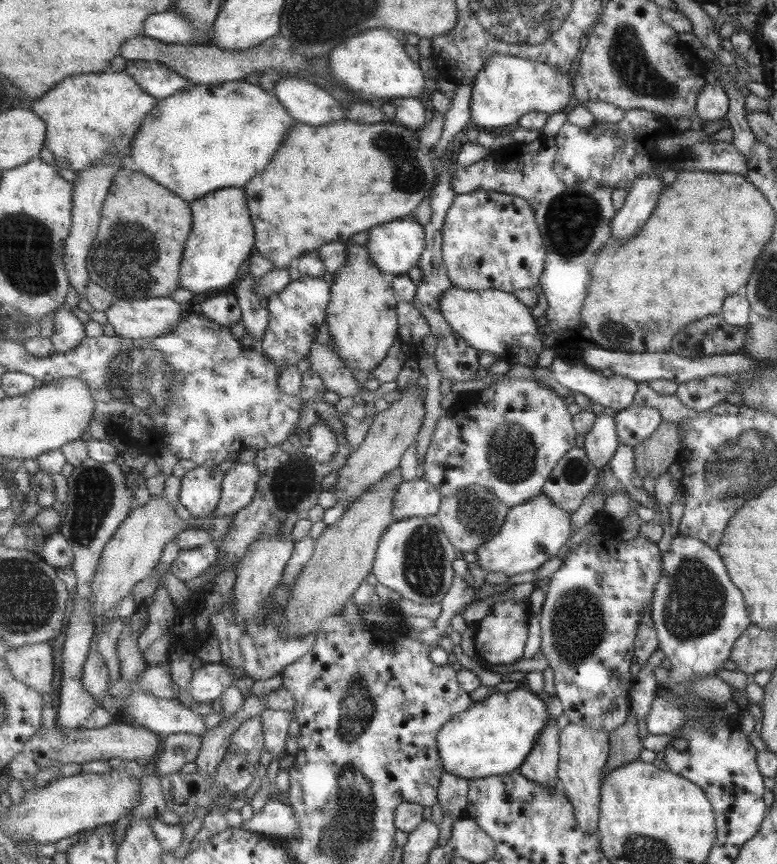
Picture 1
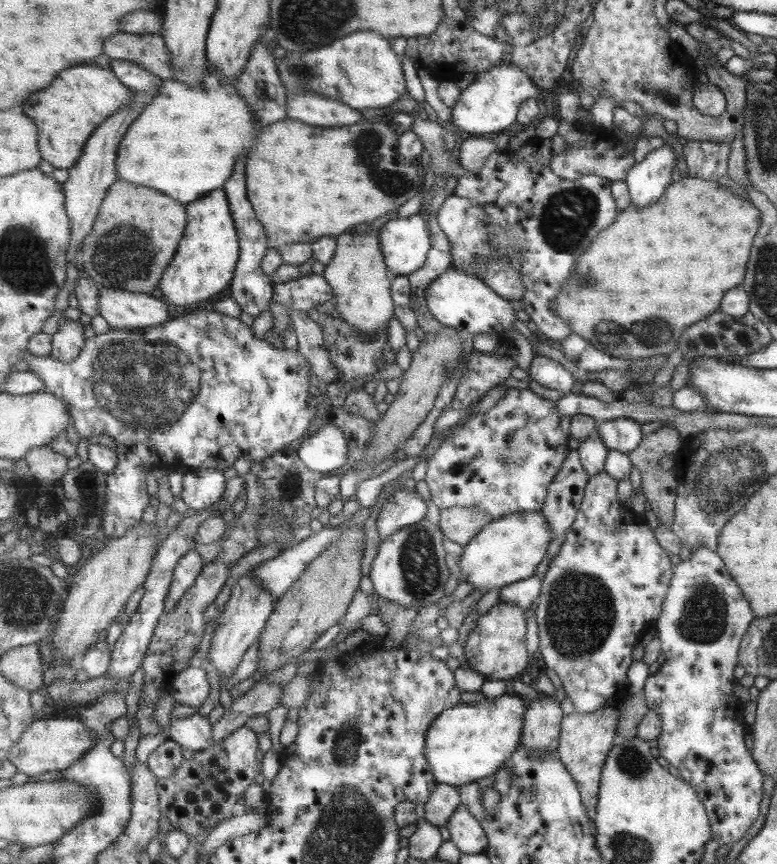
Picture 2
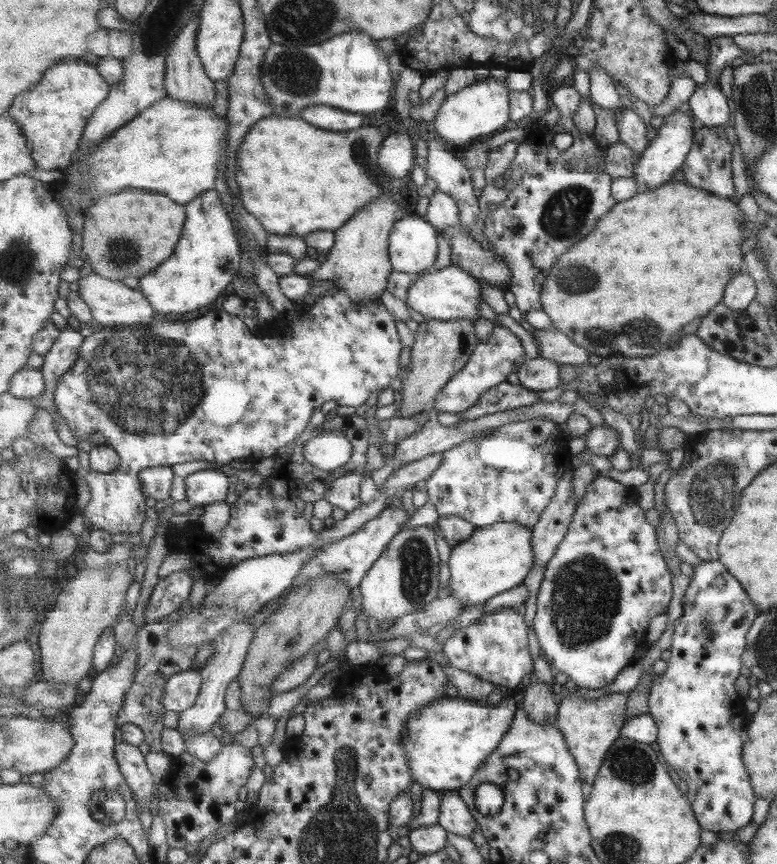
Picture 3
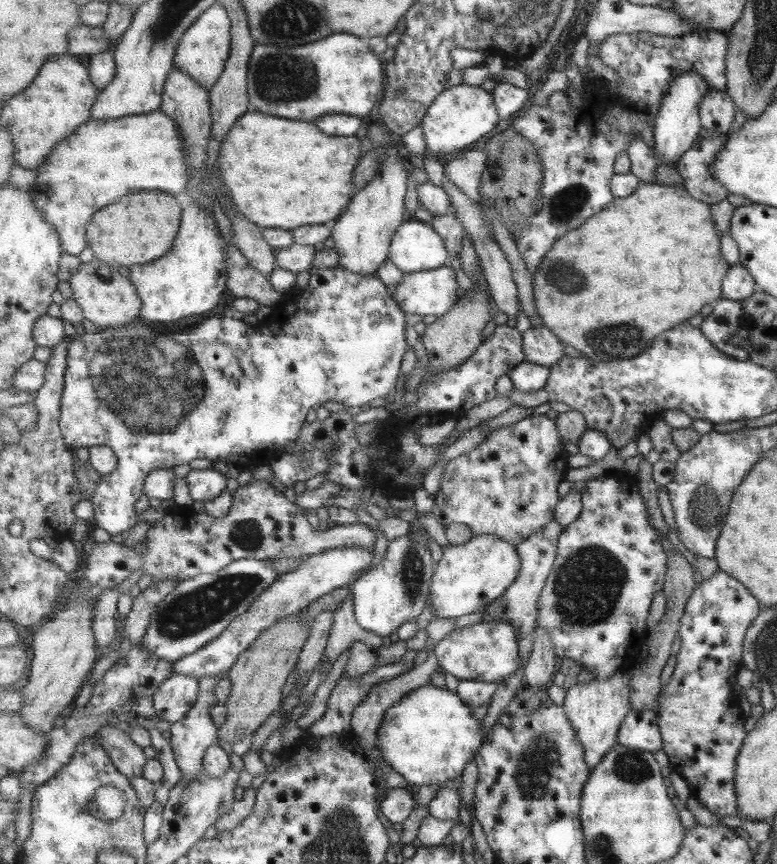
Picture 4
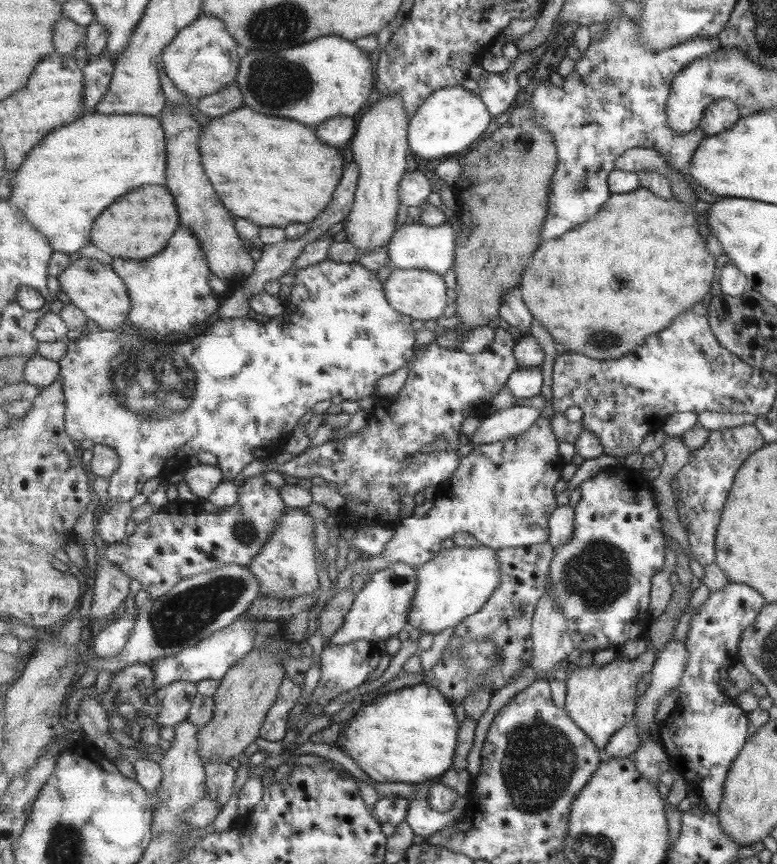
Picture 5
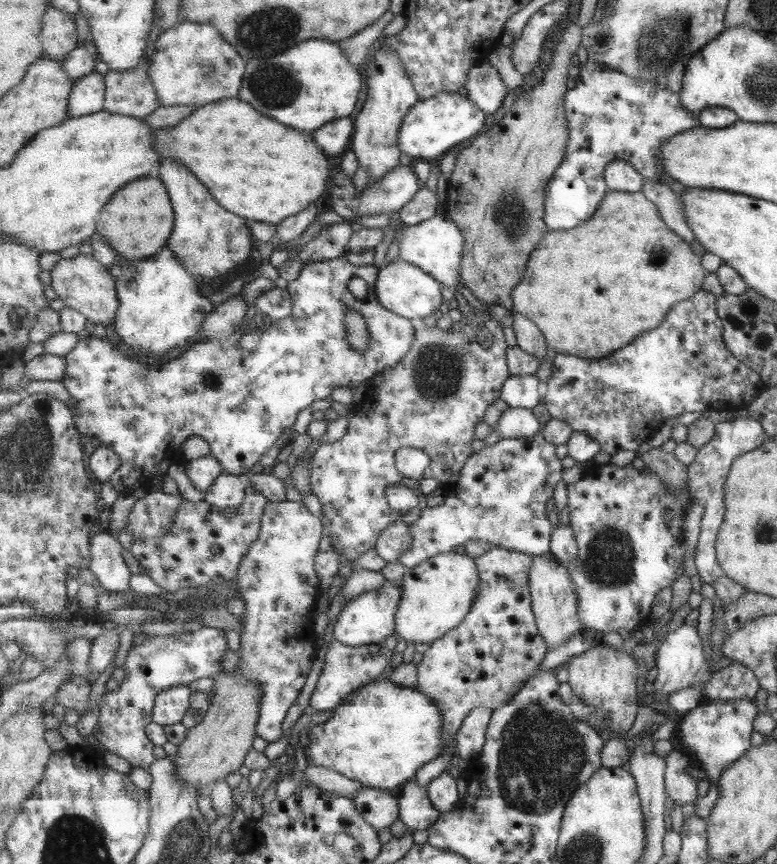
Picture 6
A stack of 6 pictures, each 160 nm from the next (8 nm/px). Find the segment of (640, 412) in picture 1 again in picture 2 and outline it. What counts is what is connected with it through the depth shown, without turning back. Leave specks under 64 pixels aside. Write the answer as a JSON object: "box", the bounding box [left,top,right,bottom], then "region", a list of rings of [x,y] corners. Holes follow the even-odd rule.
{"box":[600,417,644,454],"region":[[[619,417],[600,422],[601,440],[609,450],[618,450],[629,454],[635,450],[644,439],[641,423],[629,417]]]}

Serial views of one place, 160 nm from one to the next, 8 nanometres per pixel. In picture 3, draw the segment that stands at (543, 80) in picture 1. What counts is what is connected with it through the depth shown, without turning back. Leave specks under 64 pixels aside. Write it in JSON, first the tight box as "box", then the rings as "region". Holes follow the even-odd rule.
{"box":[432,75,511,146],"region":[[[488,75],[485,80],[475,82],[463,90],[446,96],[432,127],[443,142],[449,142],[455,146],[469,144],[475,138],[485,136],[485,134],[495,134],[497,130],[503,129],[505,124],[511,121],[510,92],[504,79],[499,81]]]}

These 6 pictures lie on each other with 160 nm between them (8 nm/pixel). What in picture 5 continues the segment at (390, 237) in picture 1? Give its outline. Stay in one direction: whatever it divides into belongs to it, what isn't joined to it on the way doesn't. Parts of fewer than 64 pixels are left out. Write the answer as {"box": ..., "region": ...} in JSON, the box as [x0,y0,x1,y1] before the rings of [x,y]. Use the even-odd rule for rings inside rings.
{"box":[387,221,457,274],"region":[[[449,221],[441,226],[427,226],[421,222],[403,224],[395,231],[391,243],[387,246],[393,265],[399,269],[430,270],[437,274],[447,274],[456,263],[457,239],[455,228]]]}

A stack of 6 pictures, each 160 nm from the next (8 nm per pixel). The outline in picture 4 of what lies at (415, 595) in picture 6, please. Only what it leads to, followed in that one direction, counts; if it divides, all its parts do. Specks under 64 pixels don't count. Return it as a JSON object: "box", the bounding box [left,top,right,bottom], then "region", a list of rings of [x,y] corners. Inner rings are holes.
{"box":[431,534,521,618],"region":[[[497,534],[474,536],[469,542],[453,546],[447,544],[442,548],[442,557],[436,563],[431,586],[432,612],[434,617],[460,618],[476,614],[487,609],[487,605],[504,596],[516,582],[521,559],[516,546],[499,538]]]}

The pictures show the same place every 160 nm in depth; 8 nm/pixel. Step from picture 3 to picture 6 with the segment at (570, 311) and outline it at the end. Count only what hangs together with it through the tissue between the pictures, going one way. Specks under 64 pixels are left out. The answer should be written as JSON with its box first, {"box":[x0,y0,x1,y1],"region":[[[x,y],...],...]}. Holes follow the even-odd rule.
{"box":[512,191,707,359],"region":[[[611,191],[585,226],[549,232],[532,253],[528,269],[512,292],[514,312],[525,314],[541,329],[557,354],[602,359],[631,344],[643,332],[657,328],[673,302],[691,298],[703,286],[707,272],[689,243],[675,234],[661,218],[658,206],[643,191]]]}

